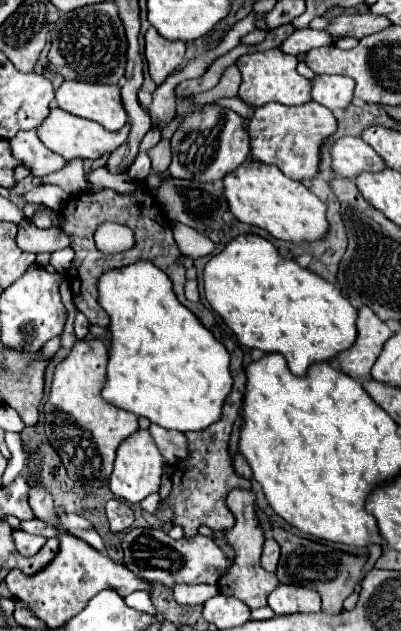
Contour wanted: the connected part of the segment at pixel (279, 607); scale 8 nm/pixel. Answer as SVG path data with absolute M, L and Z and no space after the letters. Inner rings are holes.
M281 584L269 594L269 606L275 614L297 614L297 612L319 612L321 596L315 590L303 586Z

